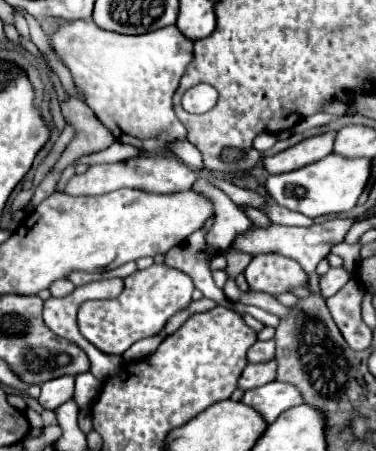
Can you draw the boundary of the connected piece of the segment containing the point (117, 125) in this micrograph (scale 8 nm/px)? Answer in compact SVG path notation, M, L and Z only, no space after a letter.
M76 20L60 26L60 30L52 34L52 46L60 60L70 68L74 84L86 96L86 104L94 110L94 114L114 134L116 140L132 144L144 152L166 152L172 142L186 138L184 124L174 116L172 96L186 72L186 66L192 62L194 42L188 40L176 26L166 26L140 36L124 36L102 30L92 20Z

